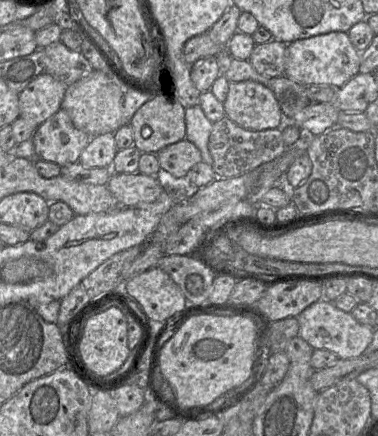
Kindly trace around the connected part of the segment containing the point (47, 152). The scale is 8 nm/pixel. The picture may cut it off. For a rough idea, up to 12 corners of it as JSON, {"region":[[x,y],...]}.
{"region":[[60,108],[31,139],[37,159],[79,162],[91,138]]}

